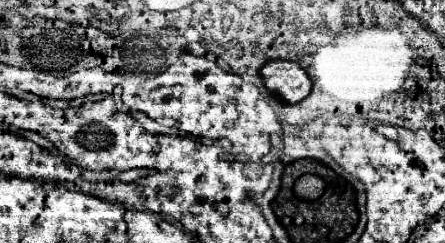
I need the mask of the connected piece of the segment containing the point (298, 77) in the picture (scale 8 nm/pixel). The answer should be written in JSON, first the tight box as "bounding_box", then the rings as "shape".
{"bounding_box":[262,60,312,104],"shape":[[[288,60],[266,62],[266,66],[262,68],[262,78],[270,92],[290,104],[304,100],[312,90],[312,80],[308,78],[308,74],[296,62]]]}

